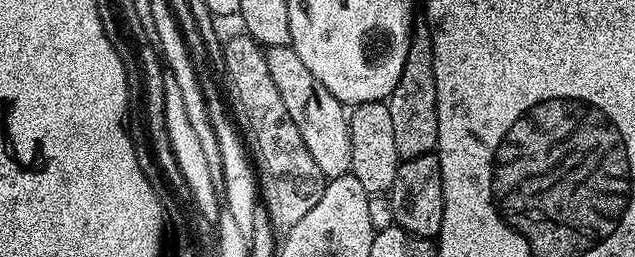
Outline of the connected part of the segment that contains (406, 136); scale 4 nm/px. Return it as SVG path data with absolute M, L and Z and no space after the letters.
M419 22L414 25L401 78L386 103L393 118L393 135L400 161L434 153L437 148L437 86L433 74L431 30L426 23Z

